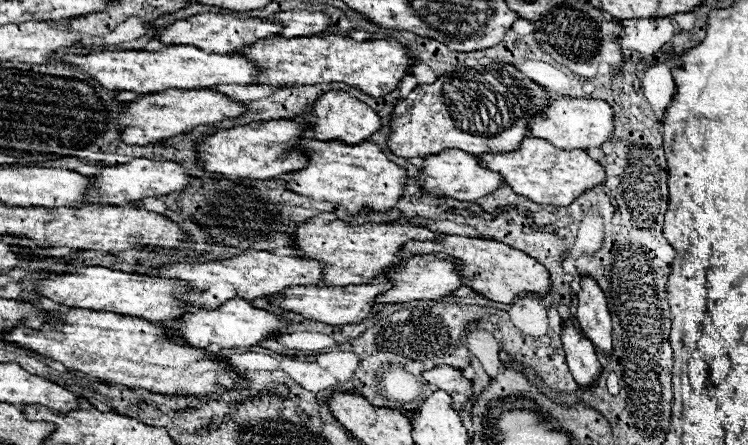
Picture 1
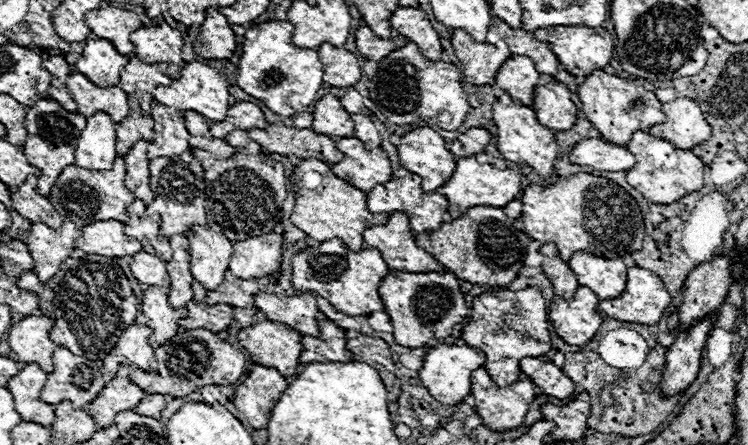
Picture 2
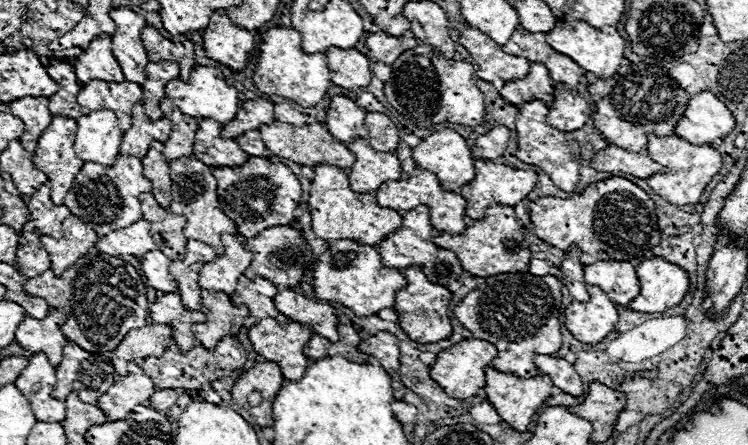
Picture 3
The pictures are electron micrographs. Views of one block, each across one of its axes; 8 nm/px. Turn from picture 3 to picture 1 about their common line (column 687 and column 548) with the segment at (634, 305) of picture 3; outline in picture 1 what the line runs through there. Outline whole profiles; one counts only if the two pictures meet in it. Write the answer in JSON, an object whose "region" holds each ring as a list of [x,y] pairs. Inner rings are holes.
{"region":[[[442,236],[438,240],[430,240],[430,242],[416,242],[416,240],[408,242],[406,256],[408,254],[428,254],[428,252],[444,252],[444,254],[458,258],[462,262],[462,274],[466,278],[464,284],[468,288],[476,290],[478,294],[482,294],[490,300],[502,302],[502,304],[510,304],[522,292],[534,292],[538,296],[546,296],[552,288],[550,274],[546,268],[542,268],[542,264],[538,260],[534,260],[526,252],[520,252],[516,248],[510,248],[510,246],[490,240],[490,238]]]}

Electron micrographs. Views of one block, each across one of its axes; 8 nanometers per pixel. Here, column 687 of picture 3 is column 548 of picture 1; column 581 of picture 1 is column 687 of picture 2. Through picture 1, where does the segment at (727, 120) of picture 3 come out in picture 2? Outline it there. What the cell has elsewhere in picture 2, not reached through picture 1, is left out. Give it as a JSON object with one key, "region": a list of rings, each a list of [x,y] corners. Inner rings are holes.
{"region":[[[678,98],[664,104],[666,122],[650,128],[648,132],[660,140],[676,144],[680,150],[690,150],[712,136],[710,124],[704,120],[700,106],[690,98]]]}

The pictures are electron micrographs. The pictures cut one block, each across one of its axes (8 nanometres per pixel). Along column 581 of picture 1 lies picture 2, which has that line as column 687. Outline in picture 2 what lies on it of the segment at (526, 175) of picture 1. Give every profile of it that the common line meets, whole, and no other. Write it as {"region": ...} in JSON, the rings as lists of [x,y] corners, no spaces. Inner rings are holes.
{"region":[[[634,132],[632,140],[626,144],[626,148],[636,156],[638,164],[632,168],[632,172],[626,172],[628,184],[634,186],[646,200],[658,202],[658,204],[672,204],[680,198],[684,198],[690,192],[700,190],[704,182],[704,162],[692,154],[690,150],[680,150],[674,144],[666,140],[658,140],[650,136],[648,132]]]}

